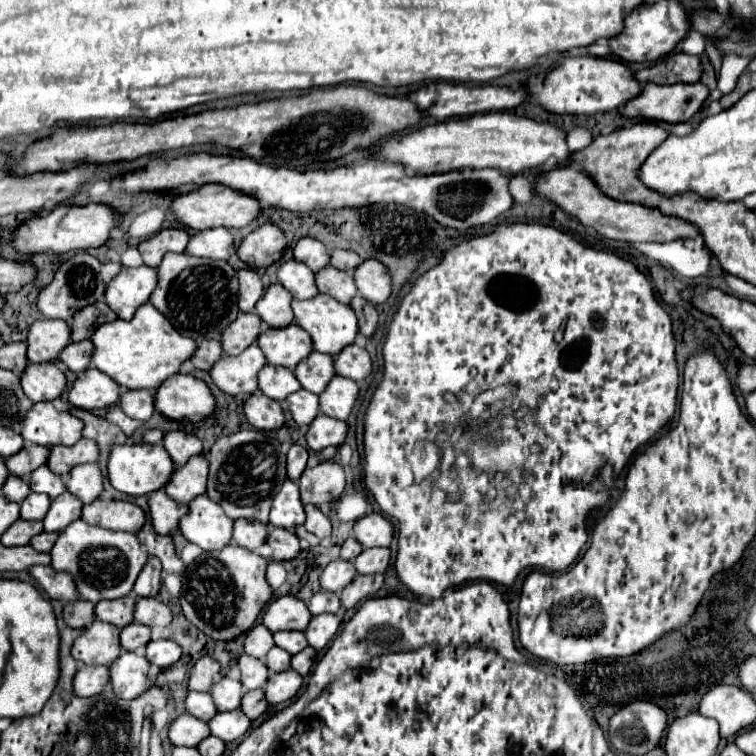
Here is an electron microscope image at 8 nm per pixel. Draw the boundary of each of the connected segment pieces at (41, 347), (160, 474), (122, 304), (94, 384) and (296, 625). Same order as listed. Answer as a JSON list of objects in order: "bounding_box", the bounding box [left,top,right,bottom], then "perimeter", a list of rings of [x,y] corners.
[{"bounding_box":[28,319,72,363],"perimeter":[[[42,319],[28,333],[28,361],[46,363],[58,359],[60,351],[72,341],[70,325],[64,319]]]},{"bounding_box":[108,443,174,497],"perimeter":[[[136,443],[136,445],[116,445],[110,453],[108,461],[108,475],[114,489],[128,493],[132,497],[148,495],[166,485],[174,473],[174,463],[168,457],[168,451],[162,445],[150,445],[150,443]]]},{"bounding_box":[104,265,158,321],"perimeter":[[[142,265],[142,267],[124,267],[106,287],[104,301],[118,313],[120,319],[130,321],[140,305],[144,305],[154,287],[158,275],[156,269]]]},{"bounding_box":[68,367,120,409],"perimeter":[[[88,367],[72,385],[68,399],[80,409],[102,409],[116,405],[120,401],[120,385],[112,381],[106,373],[100,373],[96,367]]]},{"bounding_box":[262,595,312,633],"perimeter":[[[286,595],[286,597],[274,599],[268,603],[262,623],[272,633],[284,631],[284,629],[304,631],[308,627],[310,619],[312,619],[312,613],[308,613],[308,605],[302,599]]]}]

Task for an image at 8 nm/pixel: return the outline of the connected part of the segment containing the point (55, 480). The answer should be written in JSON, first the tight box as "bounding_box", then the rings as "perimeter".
{"bounding_box":[30,465,66,499],"perimeter":[[[42,465],[36,471],[32,471],[32,475],[30,475],[30,487],[36,493],[46,493],[50,499],[56,499],[58,495],[62,495],[66,491],[66,485],[64,485],[62,477],[56,475],[56,473],[52,473],[46,465]]]}

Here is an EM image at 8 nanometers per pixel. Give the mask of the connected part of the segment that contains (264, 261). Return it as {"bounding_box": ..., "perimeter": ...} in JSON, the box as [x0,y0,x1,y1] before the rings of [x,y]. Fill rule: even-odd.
{"bounding_box":[238,223,288,267],"perimeter":[[[266,223],[254,229],[242,241],[238,249],[238,257],[250,267],[268,267],[282,259],[286,247],[288,247],[288,241],[284,231],[272,223]]]}

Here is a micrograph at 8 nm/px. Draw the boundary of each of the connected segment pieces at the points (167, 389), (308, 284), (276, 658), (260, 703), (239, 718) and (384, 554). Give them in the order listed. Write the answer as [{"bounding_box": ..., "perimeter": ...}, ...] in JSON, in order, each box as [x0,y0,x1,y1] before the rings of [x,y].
[{"bounding_box":[156,375,216,421],"perimeter":[[[174,375],[156,391],[156,411],[174,421],[204,421],[214,413],[216,399],[210,387],[194,375]]]},{"bounding_box":[278,261,320,301],"perimeter":[[[284,261],[278,269],[278,281],[294,295],[296,301],[312,299],[320,293],[316,289],[314,273],[308,269],[308,265],[298,261]]]},{"bounding_box":[266,647,292,673],"perimeter":[[[274,647],[274,649],[270,649],[270,653],[266,655],[266,665],[268,665],[268,669],[270,669],[272,673],[278,673],[278,671],[290,669],[290,659],[292,659],[292,655],[290,655],[288,651],[284,651],[284,649],[280,649],[280,647]]]},{"bounding_box":[240,691,268,719],"perimeter":[[[248,691],[242,699],[242,707],[240,707],[250,719],[258,719],[266,709],[268,709],[268,701],[264,697],[264,691]]]},{"bounding_box":[208,709,252,743],"perimeter":[[[236,709],[236,711],[228,711],[228,713],[218,713],[208,725],[210,725],[212,735],[230,743],[230,741],[244,737],[246,731],[250,729],[252,721],[240,709]]]},{"bounding_box":[354,547,390,575],"perimeter":[[[372,547],[364,549],[356,559],[354,565],[360,575],[374,575],[374,573],[386,573],[390,565],[390,549],[388,547]]]}]

